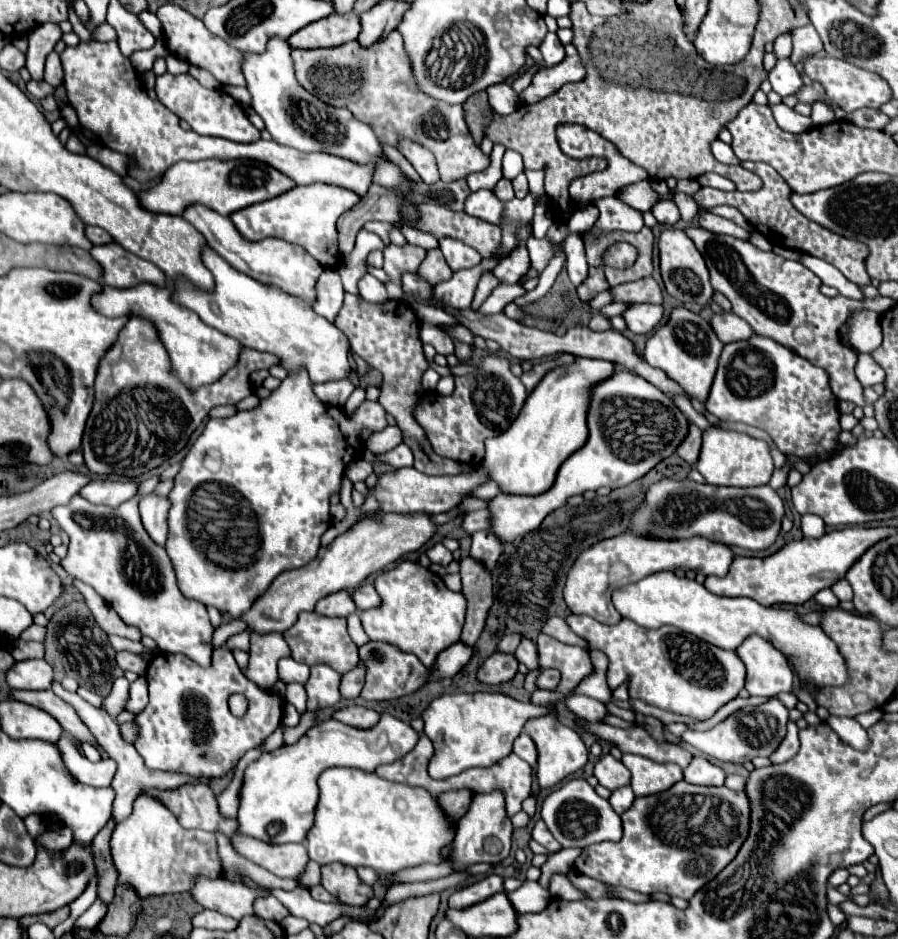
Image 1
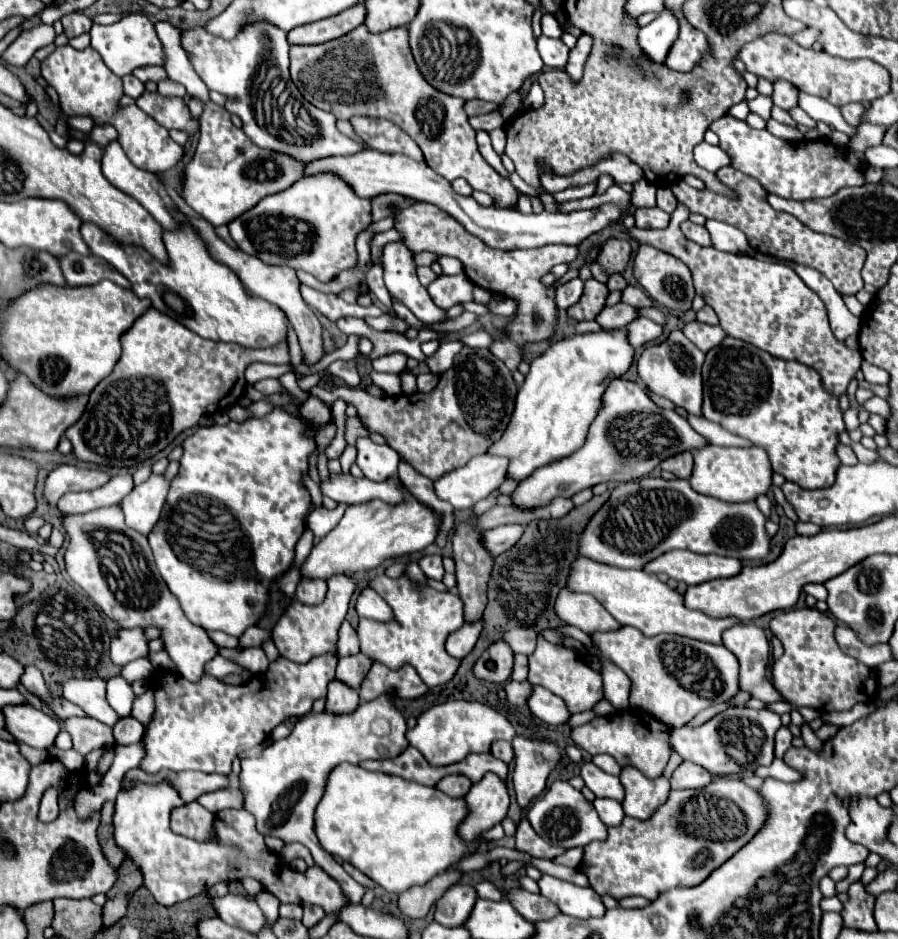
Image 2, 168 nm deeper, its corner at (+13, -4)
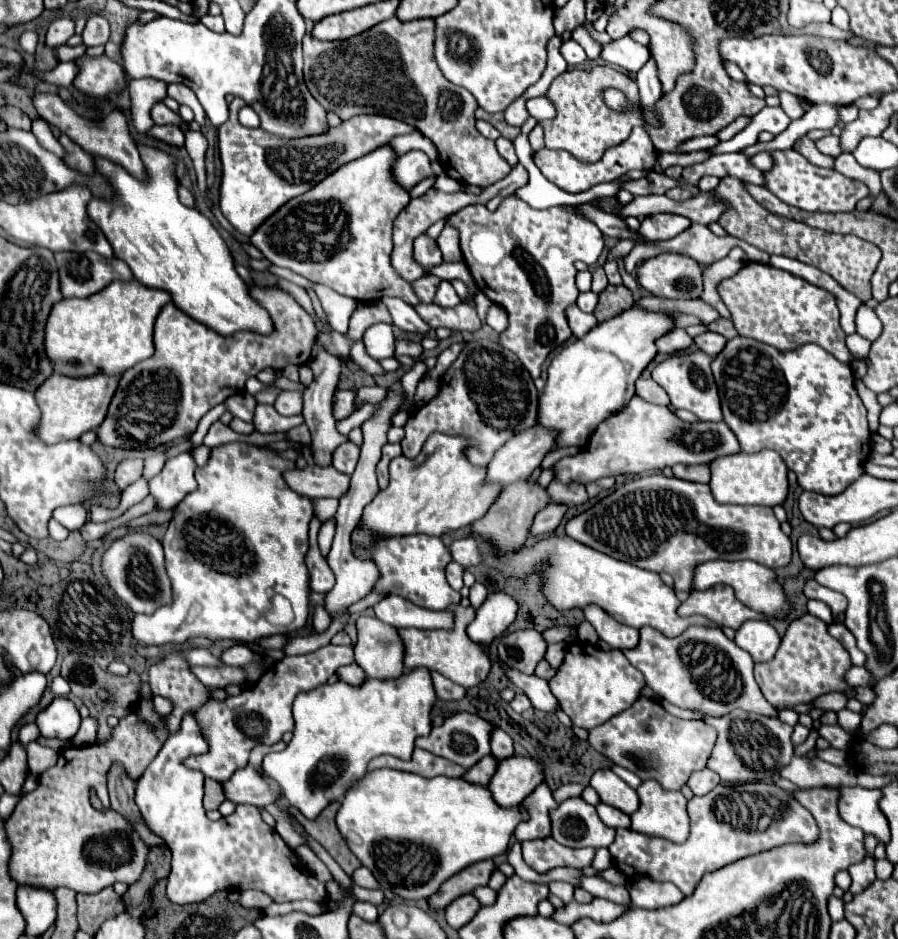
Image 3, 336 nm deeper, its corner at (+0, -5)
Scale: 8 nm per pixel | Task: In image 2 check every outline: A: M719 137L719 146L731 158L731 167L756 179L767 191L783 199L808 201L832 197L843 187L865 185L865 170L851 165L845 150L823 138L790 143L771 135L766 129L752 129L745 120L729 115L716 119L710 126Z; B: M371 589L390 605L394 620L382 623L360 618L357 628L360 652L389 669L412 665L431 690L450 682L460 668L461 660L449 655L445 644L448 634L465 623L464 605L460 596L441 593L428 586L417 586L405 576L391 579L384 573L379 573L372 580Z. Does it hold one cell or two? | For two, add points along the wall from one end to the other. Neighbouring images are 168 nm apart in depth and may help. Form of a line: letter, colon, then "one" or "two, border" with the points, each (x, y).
A: one
B: one

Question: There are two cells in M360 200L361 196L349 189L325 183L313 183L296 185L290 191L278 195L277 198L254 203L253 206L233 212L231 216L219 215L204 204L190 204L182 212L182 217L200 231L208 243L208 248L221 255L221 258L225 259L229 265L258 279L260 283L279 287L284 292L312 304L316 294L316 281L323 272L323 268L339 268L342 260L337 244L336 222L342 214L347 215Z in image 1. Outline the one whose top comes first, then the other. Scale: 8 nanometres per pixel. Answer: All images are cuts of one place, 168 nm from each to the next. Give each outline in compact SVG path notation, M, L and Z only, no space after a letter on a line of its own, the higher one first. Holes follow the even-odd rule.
M296 185L277 198L233 212L230 219L247 241L261 241L268 237L285 239L285 242L301 245L324 268L334 269L339 268L342 260L337 244L336 222L342 214L347 215L360 200L361 196L357 193L335 185Z
M190 204L182 212L182 217L197 231L200 231L208 243L208 248L221 255L221 258L225 259L232 267L258 279L260 283L279 287L284 292L305 300L308 304L312 304L314 301L316 281L324 267L301 245L285 242L285 239L278 237L268 237L261 241L247 241L237 231L230 216L219 215L205 207L204 204Z

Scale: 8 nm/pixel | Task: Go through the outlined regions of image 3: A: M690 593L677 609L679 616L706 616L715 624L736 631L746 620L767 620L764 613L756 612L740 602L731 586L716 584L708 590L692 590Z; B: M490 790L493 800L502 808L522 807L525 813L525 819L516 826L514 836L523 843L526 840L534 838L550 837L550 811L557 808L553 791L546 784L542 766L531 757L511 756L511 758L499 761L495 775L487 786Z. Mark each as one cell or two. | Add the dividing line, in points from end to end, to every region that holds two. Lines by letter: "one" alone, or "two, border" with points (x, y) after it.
A: one
B: two, border (543, 778), (520, 802), (520, 805)

